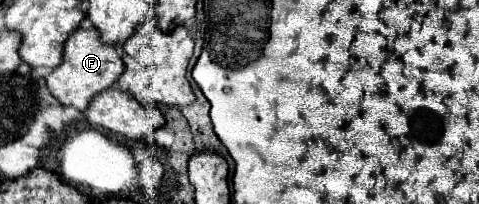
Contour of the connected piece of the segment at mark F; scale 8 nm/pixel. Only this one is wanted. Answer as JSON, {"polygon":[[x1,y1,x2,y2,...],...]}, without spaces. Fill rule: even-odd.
{"polygon":[[77,28,65,42,61,64,47,76,47,86,61,104,71,104,83,112,93,96,113,86,113,82,121,76,123,68,125,66,121,56,117,54,117,48,113,44,105,44,97,28]]}

